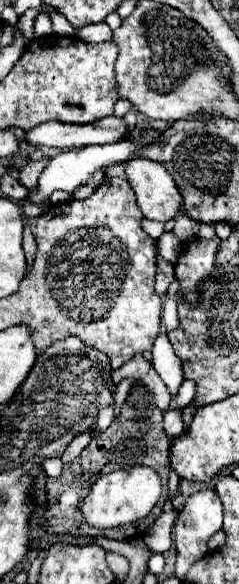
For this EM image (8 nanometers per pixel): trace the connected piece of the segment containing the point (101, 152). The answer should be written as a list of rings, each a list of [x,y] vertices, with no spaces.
[[[143,132],[141,140],[121,140],[117,144],[103,144],[103,146],[87,146],[87,148],[81,148],[81,150],[67,150],[67,152],[61,152],[57,156],[53,156],[49,160],[49,164],[45,166],[45,170],[41,172],[39,176],[39,186],[35,192],[29,192],[29,198],[33,198],[35,202],[45,202],[55,190],[67,190],[67,192],[73,192],[75,188],[79,188],[81,184],[85,184],[91,174],[101,168],[101,166],[107,166],[107,164],[113,164],[113,162],[125,162],[131,154],[135,154],[139,148],[143,148],[145,144],[151,144],[159,138],[161,134],[159,132]]]

